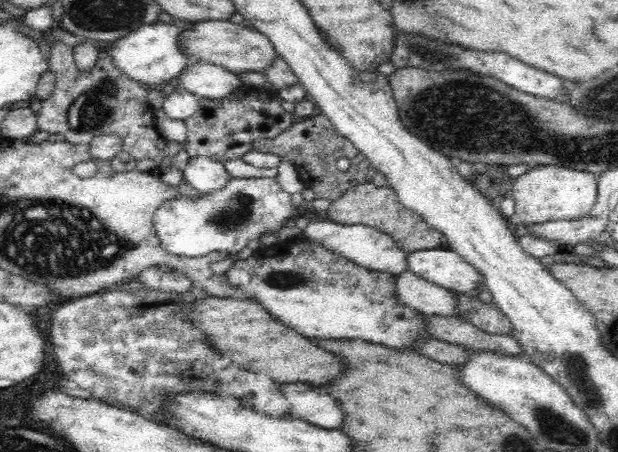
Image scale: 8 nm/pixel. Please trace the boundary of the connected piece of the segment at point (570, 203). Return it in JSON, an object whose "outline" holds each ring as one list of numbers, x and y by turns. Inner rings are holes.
{"outline":[[539,165,514,180,515,221,535,224,559,220,577,220,591,214,597,195,597,176,573,167]]}

